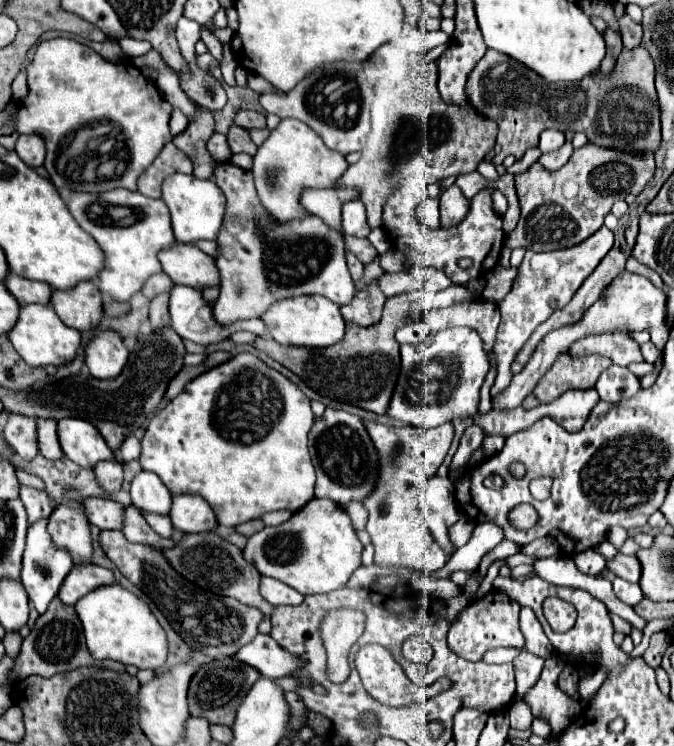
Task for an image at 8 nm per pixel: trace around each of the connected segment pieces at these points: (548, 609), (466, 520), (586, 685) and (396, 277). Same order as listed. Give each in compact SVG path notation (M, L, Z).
M547 598L543 602L543 612L546 620L555 632L566 632L575 624L575 608L573 604L561 598Z
M461 516L461 520L449 528L451 542L453 542L457 548L465 546L465 544L469 542L469 538L473 536L475 526L477 526L477 522L475 522L475 520L471 520L469 516Z
M595 672L593 676L585 676L579 680L579 694L581 694L581 700L589 700L595 690L599 688L599 684L605 680L605 672Z
M385 272L377 282L379 282L381 292L387 298L397 296L397 294L405 294L405 292L411 292L415 288L415 280L407 272L395 272L395 274Z

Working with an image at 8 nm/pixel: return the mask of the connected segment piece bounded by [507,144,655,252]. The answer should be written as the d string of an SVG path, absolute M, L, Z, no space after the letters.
M595 144L575 150L569 162L555 172L535 162L527 172L515 174L521 218L517 228L507 236L507 246L551 252L579 244L603 226L603 218L613 202L625 200L627 194L639 194L645 188L653 176L653 168L653 156L629 156L597 148Z

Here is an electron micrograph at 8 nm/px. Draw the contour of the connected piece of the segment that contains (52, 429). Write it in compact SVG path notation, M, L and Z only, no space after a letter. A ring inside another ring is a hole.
M51 418L37 420L37 440L39 440L39 452L49 460L57 460L63 456L57 436L57 420Z

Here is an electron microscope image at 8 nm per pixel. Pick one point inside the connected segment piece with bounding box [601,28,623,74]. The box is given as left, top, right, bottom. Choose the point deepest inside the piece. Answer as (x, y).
(614, 45)

